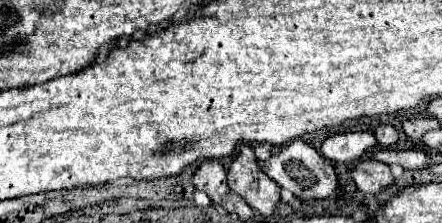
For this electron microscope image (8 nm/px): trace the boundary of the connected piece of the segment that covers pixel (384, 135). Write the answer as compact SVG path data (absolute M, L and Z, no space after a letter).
M378 125L374 129L374 135L382 147L390 147L398 141L398 131L392 125Z

